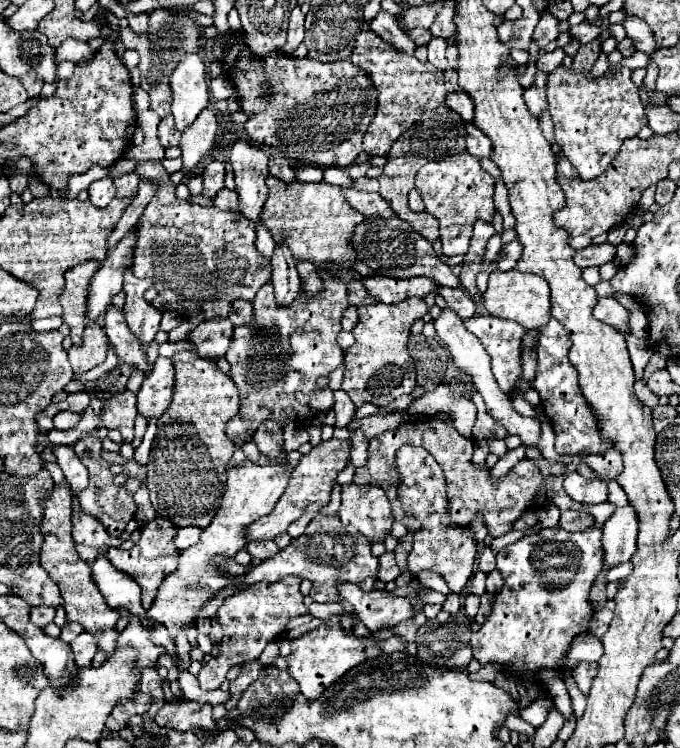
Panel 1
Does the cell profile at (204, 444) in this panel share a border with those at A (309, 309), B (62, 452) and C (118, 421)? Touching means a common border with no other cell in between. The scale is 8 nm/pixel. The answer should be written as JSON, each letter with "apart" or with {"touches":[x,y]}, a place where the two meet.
{"A":{"touches":[236,412]},"B":"apart","C":"apart"}

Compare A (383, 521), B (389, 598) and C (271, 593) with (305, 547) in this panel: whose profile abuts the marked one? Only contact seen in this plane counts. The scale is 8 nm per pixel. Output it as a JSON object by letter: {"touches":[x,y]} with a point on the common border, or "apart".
{"A":{"touches":[355,528]},"B":{"touches":[352,583]},"C":{"touches":[274,580]}}

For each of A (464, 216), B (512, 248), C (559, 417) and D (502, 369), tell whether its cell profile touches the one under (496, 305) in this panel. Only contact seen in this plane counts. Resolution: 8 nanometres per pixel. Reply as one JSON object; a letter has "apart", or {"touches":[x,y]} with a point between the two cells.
{"A":"apart","B":{"touches":[507,270]},"C":{"touches":[545,323]},"D":{"touches":[507,320]}}

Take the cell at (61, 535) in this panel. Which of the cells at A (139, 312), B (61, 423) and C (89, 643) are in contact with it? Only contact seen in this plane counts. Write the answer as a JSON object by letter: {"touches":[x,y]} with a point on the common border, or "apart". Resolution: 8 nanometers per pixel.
{"A":"apart","B":"apart","C":{"touches":[94,637]}}

